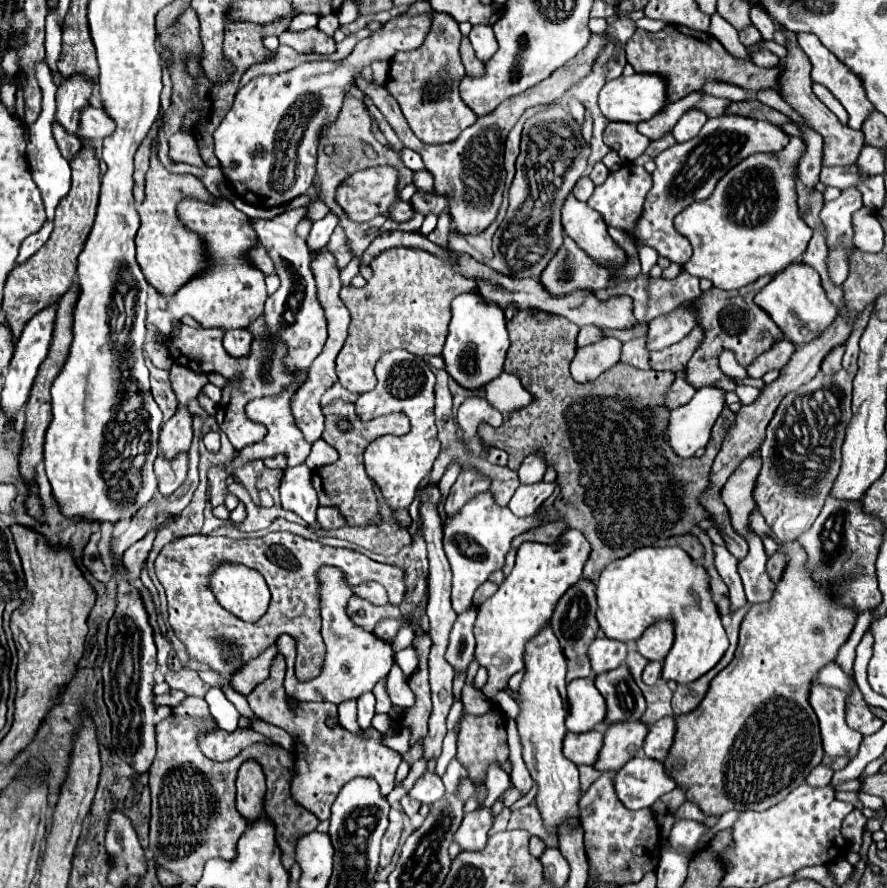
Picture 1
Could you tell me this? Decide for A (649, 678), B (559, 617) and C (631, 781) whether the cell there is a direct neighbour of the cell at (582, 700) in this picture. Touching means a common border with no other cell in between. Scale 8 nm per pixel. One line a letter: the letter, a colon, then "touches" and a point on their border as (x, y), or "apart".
A: apart
B: touches (580, 677)
C: apart

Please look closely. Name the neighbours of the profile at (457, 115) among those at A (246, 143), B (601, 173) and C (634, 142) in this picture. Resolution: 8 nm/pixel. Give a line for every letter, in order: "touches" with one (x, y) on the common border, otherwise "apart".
A: touches (424, 36)
B: apart
C: apart

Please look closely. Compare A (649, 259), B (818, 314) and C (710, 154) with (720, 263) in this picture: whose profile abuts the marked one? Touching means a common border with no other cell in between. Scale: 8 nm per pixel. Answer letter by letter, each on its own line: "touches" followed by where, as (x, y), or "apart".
A: apart
B: touches (785, 267)
C: touches (711, 193)

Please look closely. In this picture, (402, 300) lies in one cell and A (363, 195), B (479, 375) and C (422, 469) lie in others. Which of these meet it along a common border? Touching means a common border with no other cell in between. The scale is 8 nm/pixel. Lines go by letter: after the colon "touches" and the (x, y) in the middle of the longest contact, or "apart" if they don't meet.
A: apart
B: touches (450, 317)
C: touches (379, 358)

